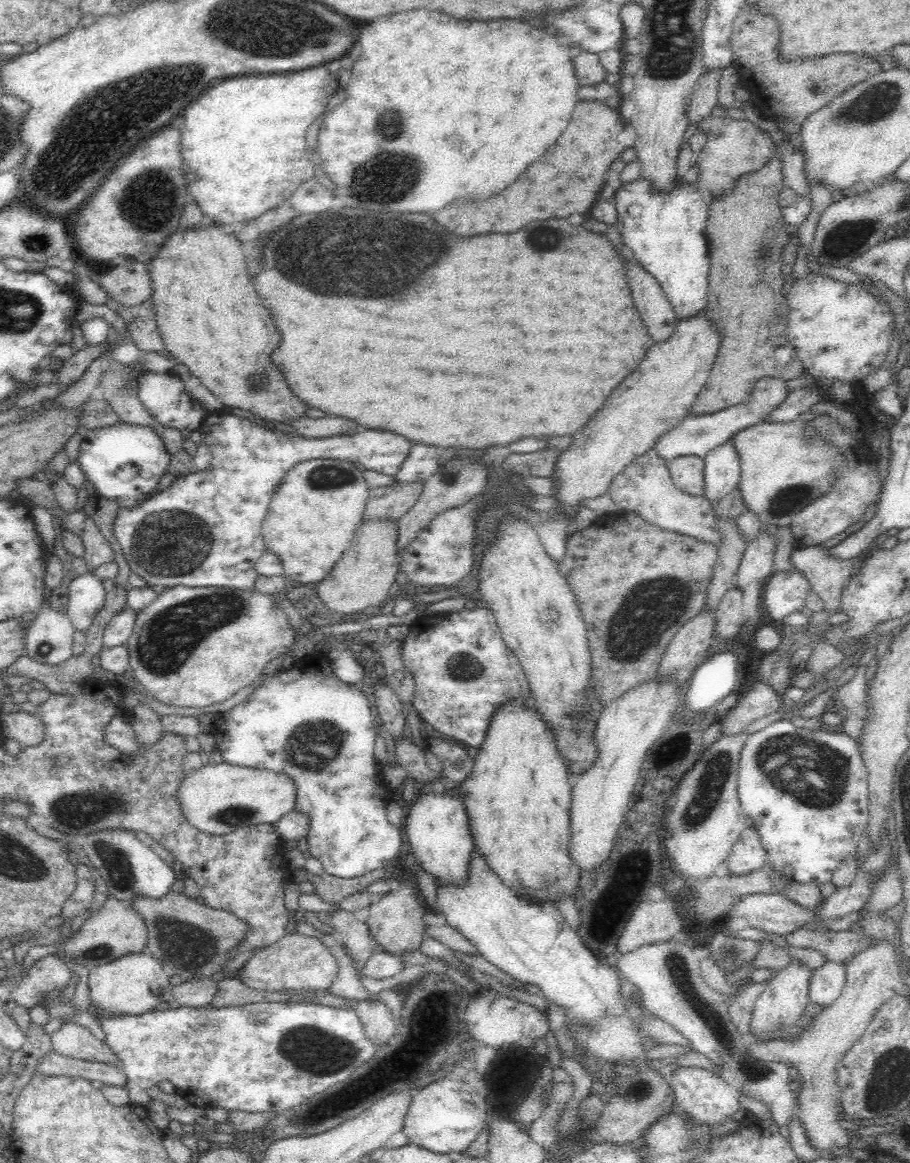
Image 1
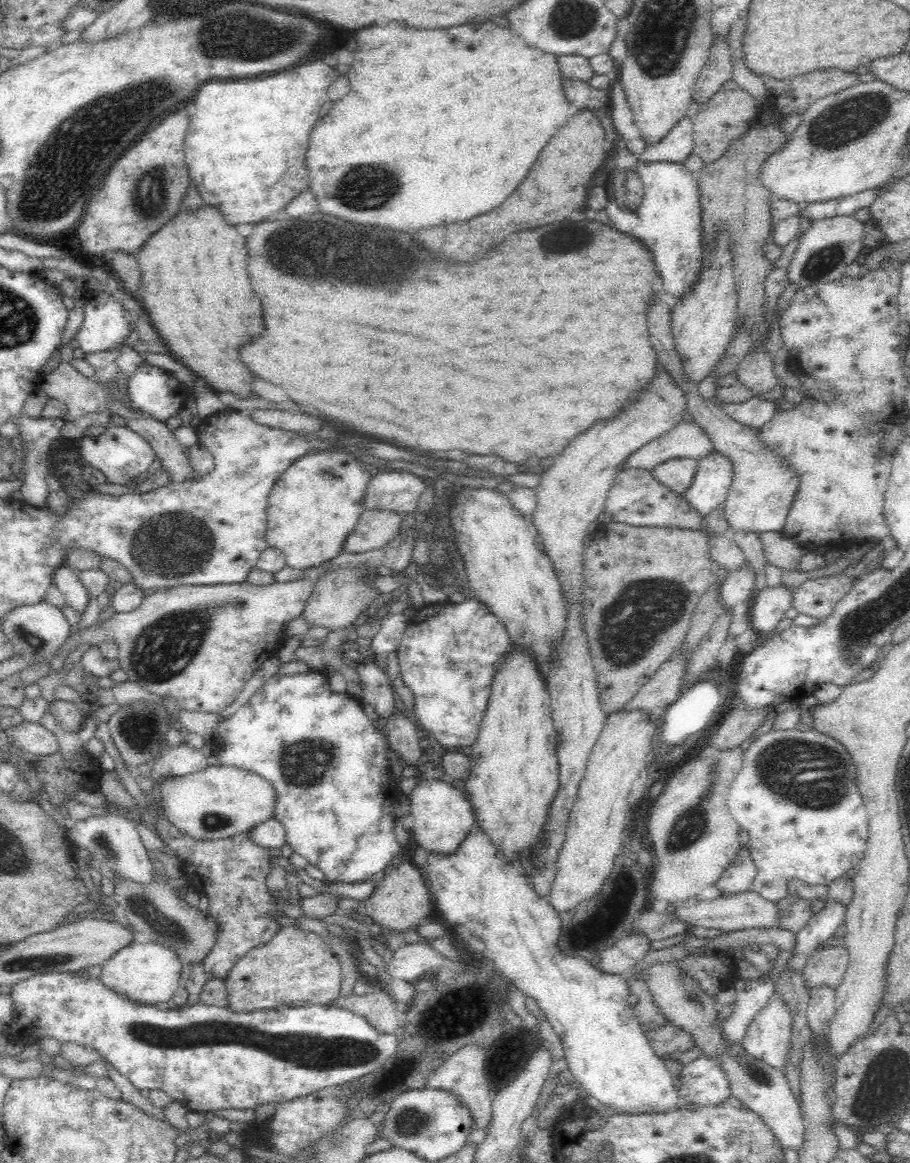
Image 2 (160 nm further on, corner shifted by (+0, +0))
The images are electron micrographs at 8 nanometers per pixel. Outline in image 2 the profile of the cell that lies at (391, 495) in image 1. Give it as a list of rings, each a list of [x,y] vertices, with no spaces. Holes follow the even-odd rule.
[[[364,510],[355,530],[352,530],[343,544],[347,553],[363,553],[387,545],[399,533],[404,514],[391,510]]]

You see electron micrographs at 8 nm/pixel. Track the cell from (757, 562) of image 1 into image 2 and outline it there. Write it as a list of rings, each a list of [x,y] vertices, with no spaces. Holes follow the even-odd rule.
[[[747,562],[738,570],[729,571],[719,590],[723,610],[733,610],[738,602],[754,597],[755,576],[754,570],[749,567]]]

